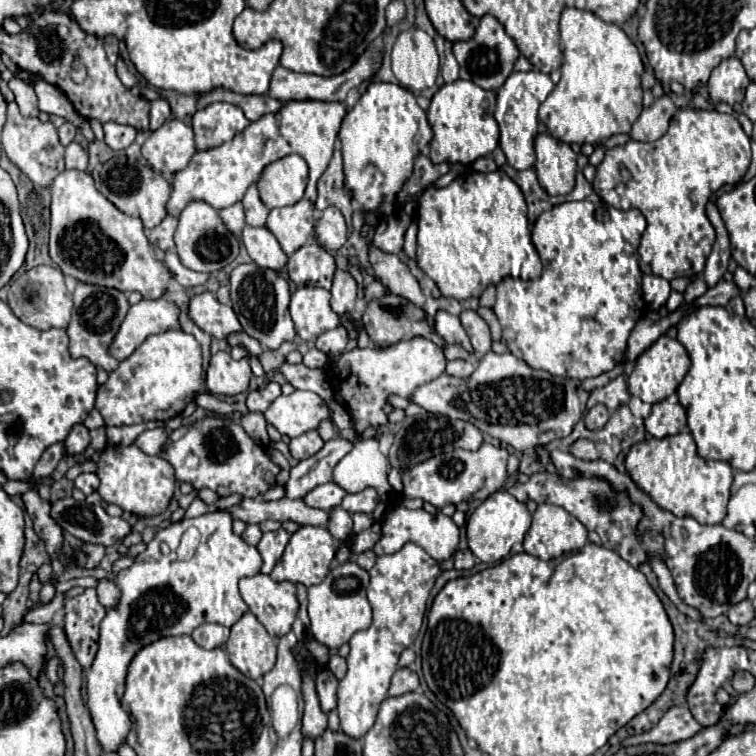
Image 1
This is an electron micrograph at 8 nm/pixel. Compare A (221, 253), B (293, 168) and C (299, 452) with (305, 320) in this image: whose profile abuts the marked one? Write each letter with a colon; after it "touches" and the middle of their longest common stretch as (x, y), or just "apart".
A: apart
B: apart
C: apart

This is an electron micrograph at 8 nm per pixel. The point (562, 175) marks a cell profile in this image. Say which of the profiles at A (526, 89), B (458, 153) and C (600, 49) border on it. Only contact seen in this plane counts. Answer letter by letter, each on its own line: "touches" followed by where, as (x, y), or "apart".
A: touches (534, 150)
B: apart
C: touches (557, 138)

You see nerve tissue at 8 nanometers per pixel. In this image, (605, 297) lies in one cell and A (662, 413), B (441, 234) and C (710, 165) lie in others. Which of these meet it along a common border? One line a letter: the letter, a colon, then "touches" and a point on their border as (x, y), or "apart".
A: apart
B: touches (539, 258)
C: touches (643, 231)

